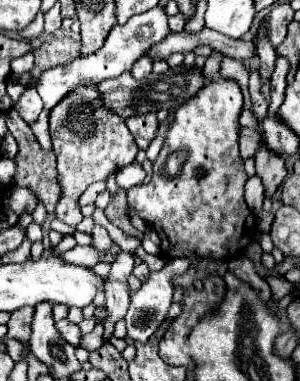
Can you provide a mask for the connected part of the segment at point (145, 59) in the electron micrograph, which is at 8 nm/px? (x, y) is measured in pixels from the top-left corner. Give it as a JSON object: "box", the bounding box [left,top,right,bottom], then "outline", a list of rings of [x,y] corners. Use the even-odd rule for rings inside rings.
{"box":[131,56,153,78],"outline":[[[141,56],[141,58],[133,64],[131,74],[133,74],[135,78],[145,78],[145,76],[151,72],[151,64],[153,64],[153,60],[149,60],[149,56]]]}

